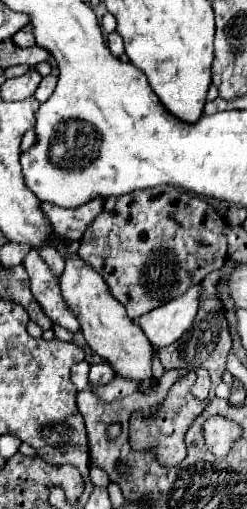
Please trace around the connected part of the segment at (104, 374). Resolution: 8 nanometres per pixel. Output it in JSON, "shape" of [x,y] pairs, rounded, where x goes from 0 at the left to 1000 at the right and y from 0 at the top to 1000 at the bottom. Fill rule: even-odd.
{"shape":[[[389,713],[364,721],[364,733],[356,733],[364,756],[429,756],[445,745],[462,745],[462,729],[429,713]]]}

